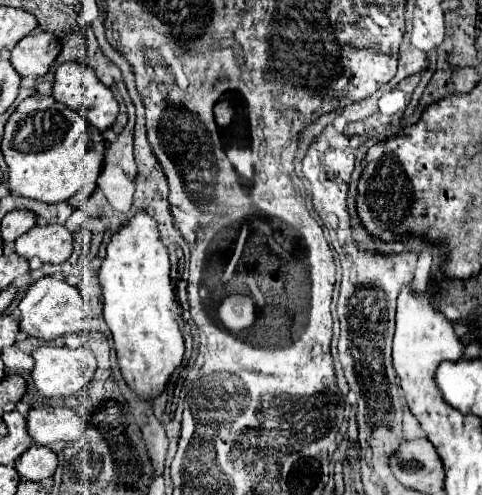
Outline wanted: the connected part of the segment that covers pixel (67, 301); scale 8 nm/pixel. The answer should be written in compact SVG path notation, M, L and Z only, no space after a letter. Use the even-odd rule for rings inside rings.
M54 277L38 279L28 289L28 293L20 301L18 309L20 309L20 331L24 331L26 335L32 335L32 337L46 339L46 341L66 335L66 333L82 331L82 323L86 317L86 303L84 303L82 295L78 293L78 289L68 285L66 281L58 281ZM78 317L82 321L78 321Z

